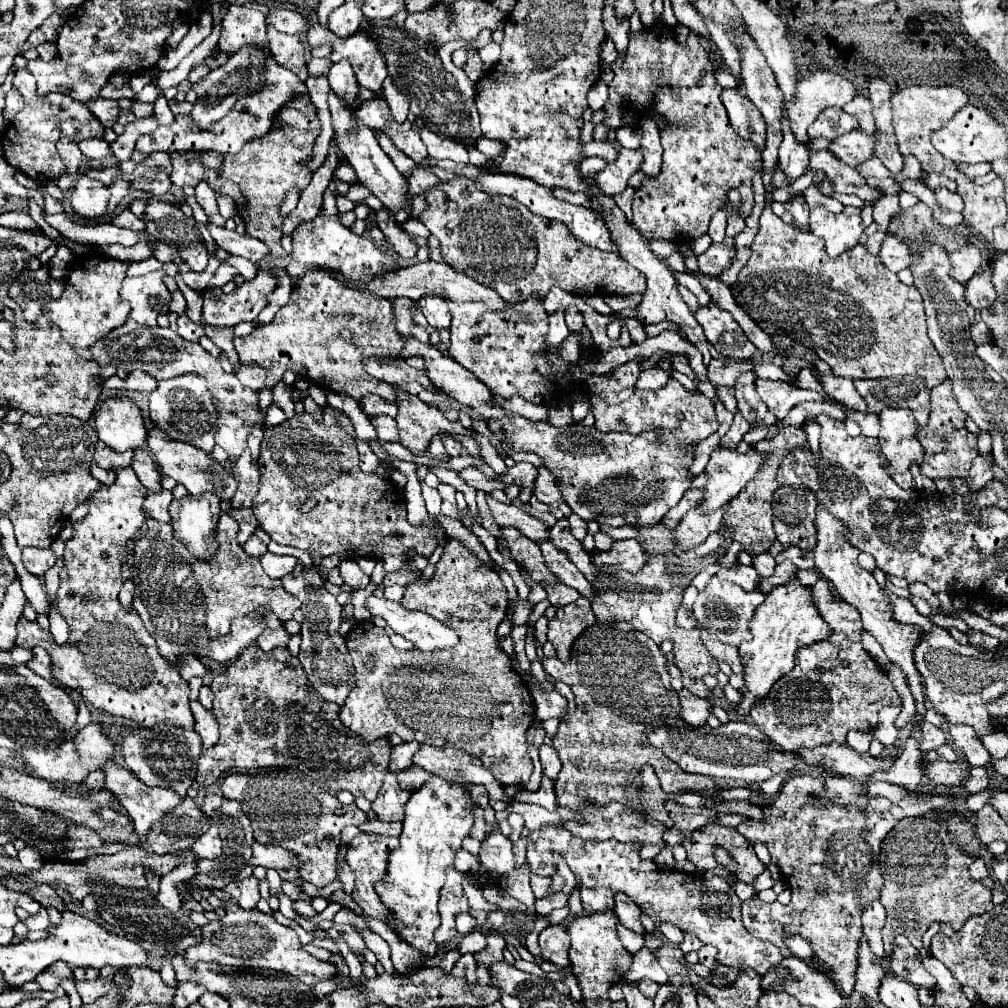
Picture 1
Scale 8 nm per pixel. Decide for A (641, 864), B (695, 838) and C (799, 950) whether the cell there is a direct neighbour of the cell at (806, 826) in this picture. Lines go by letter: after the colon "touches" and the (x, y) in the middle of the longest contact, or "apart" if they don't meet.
A: touches (756, 936)
B: touches (743, 836)
C: touches (803, 940)

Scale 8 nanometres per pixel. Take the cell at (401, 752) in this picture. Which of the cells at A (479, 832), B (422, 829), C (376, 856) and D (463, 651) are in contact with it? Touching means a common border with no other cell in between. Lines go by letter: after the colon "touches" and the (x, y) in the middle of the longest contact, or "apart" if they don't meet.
A: apart
B: apart
C: apart
D: touches (414, 741)

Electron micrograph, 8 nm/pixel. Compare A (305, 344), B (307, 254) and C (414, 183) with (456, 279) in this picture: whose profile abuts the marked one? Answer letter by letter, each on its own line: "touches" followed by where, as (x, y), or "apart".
A: touches (367, 292)
B: touches (372, 278)
C: apart

